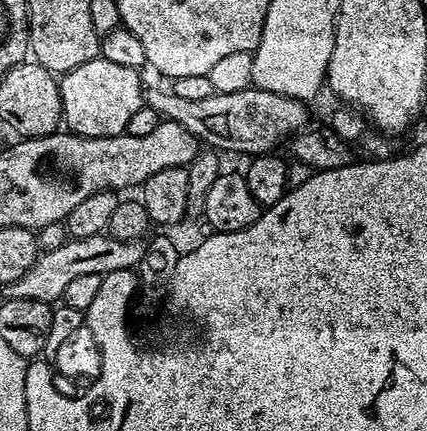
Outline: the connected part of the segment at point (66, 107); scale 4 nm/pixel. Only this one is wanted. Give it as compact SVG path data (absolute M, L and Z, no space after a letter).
M96 57L87 63L83 63L83 67L75 67L71 72L64 74L60 78L59 84L61 87L61 116L63 118L63 125L70 133L78 133L81 137L118 137L119 134L125 132L128 121L131 115L135 115L135 111L139 111L143 107L143 93L141 97L141 76L138 70L131 67L123 67L120 63L107 63L107 59Z

